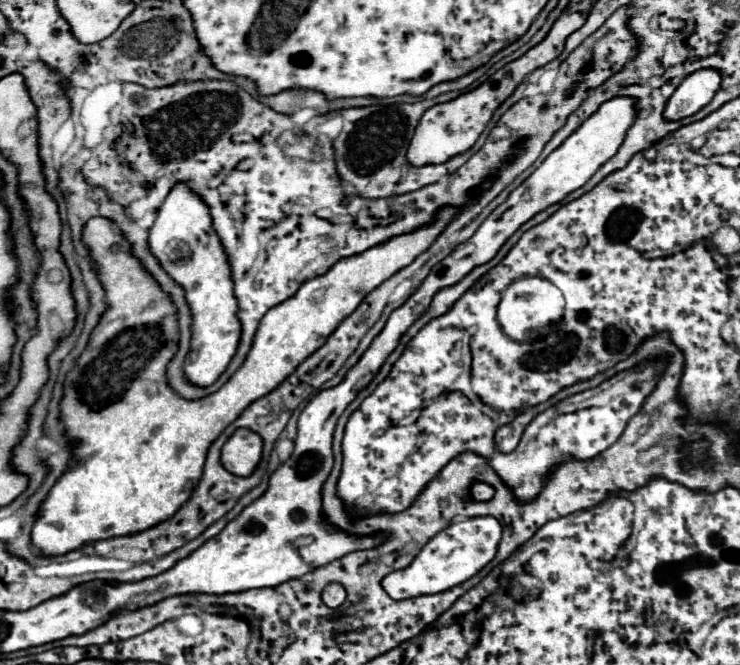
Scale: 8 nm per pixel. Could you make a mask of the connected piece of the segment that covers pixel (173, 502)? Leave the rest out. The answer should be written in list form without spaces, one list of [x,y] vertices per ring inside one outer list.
[[[440,210],[440,218],[436,218],[432,226],[424,226],[424,230],[416,230],[416,234],[390,238],[388,242],[374,246],[364,254],[342,258],[324,276],[302,284],[292,298],[264,314],[254,334],[250,352],[246,354],[242,366],[232,374],[232,378],[216,394],[196,402],[184,402],[184,398],[172,394],[164,382],[164,366],[176,352],[176,310],[172,310],[172,302],[168,302],[168,296],[160,290],[160,286],[156,286],[156,282],[144,274],[140,262],[130,256],[132,252],[128,242],[120,232],[114,230],[112,222],[106,218],[90,218],[82,230],[82,242],[90,250],[94,272],[104,288],[106,312],[100,316],[100,322],[90,334],[86,350],[78,356],[64,380],[60,424],[68,444],[72,446],[72,458],[38,508],[30,532],[32,546],[38,550],[38,554],[60,556],[78,550],[88,542],[130,536],[172,518],[172,514],[190,498],[192,484],[196,486],[200,480],[208,446],[218,438],[218,434],[222,434],[222,430],[234,422],[252,402],[266,396],[280,382],[284,382],[300,362],[324,346],[338,324],[350,316],[376,286],[380,286],[400,268],[408,266],[418,254],[428,250],[434,238],[456,214],[458,210]]]

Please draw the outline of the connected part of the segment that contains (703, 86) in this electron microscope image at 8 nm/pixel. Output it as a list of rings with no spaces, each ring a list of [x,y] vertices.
[[[698,70],[684,78],[664,108],[664,120],[676,122],[696,114],[704,108],[720,88],[720,74],[716,70]]]

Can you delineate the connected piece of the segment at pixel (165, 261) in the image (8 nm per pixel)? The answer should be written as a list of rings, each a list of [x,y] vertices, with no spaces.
[[[180,184],[166,196],[158,210],[156,222],[150,228],[148,248],[158,258],[162,270],[186,294],[186,302],[192,314],[192,338],[182,370],[192,386],[206,388],[218,380],[218,376],[232,360],[232,354],[240,342],[240,322],[236,318],[236,298],[232,294],[234,288],[226,252],[218,234],[212,230],[208,206],[204,206],[202,198],[188,190],[188,186]]]

